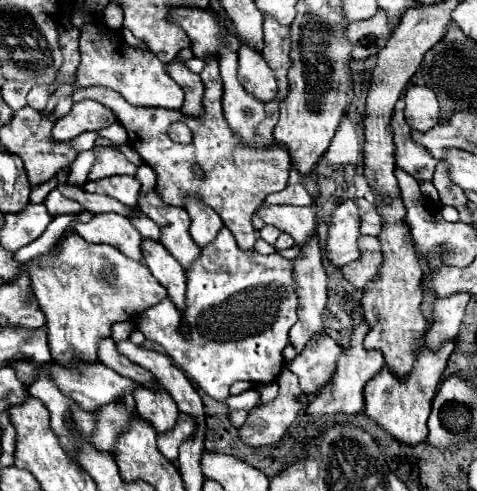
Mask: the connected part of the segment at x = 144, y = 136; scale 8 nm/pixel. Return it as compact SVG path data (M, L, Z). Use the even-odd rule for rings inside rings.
M265 18L263 24L264 48L262 55L266 62L273 68L275 78L279 80L279 92L277 98L265 104L267 118L259 124L255 138L251 144L243 144L233 130L229 128L223 108L221 108L221 98L223 98L223 82L219 74L219 60L205 60L205 66L201 72L202 82L205 82L205 102L203 102L203 114L199 118L191 118L183 114L181 110L163 110L163 108L137 108L131 106L123 96L115 90L107 88L73 88L73 100L95 100L111 108L111 112L117 116L117 120L127 128L129 134L129 146L137 150L137 154L143 158L147 166L151 166L157 172L157 192L167 204L181 206L187 198L187 194L199 196L201 202L209 204L223 220L223 224L233 232L237 238L239 248L243 250L253 250L253 244L257 240L257 234L251 224L253 212L261 206L261 202L273 194L279 192L287 186L289 172L291 172L291 158L287 156L287 148L267 148L271 144L271 132L277 124L279 118L279 102L283 94L287 94L287 70L291 66L289 58L289 28L283 26L279 28L279 22L273 18ZM181 120L185 122L191 132L193 132L193 142L183 146L175 144L167 136L167 128L175 122ZM193 164L199 164L205 170L205 178L193 176Z

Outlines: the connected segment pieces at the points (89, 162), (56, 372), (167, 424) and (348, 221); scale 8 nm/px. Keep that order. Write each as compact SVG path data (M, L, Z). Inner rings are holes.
M87 150L87 152L77 154L77 158L71 164L71 178L69 180L73 184L87 182L87 172L93 166L93 162L95 162L95 150Z
M101 362L83 364L77 372L51 364L51 380L55 380L57 388L63 388L63 392L87 412L95 412L103 404L121 398L125 392L133 392L137 386L133 380L119 376Z
M139 386L139 392L133 392L133 398L135 398L137 414L149 420L157 432L165 432L173 428L179 410L175 400L169 396L169 392L165 392L163 388L155 392L155 388Z
M345 200L337 206L337 210L331 216L331 226L327 232L327 260L341 268L353 260L359 258L357 248L359 238L359 214L353 200Z

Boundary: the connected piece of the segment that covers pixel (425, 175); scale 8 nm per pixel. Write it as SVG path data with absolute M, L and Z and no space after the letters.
M403 110L393 114L391 126L393 126L395 148L397 148L397 156L395 156L397 166L403 168L405 172L409 172L411 176L415 176L415 180L419 180L419 182L433 180L439 160L435 156L431 156L431 152L427 152L421 144L411 140L411 126L407 124Z

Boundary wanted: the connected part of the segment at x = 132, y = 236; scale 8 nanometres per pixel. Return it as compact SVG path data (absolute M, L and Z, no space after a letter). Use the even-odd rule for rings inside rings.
M99 214L87 224L75 224L75 232L87 242L105 242L119 248L131 260L143 260L141 256L141 234L133 228L127 216Z

